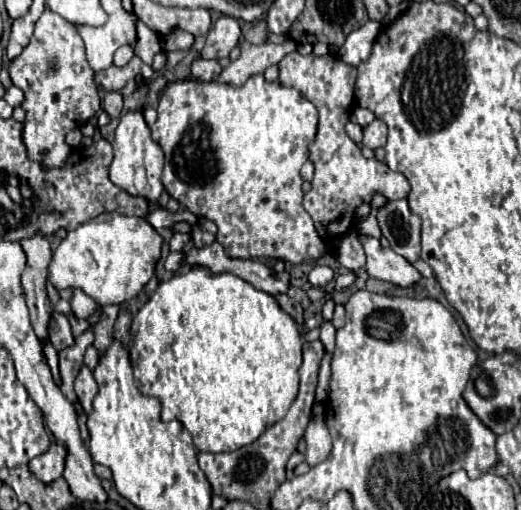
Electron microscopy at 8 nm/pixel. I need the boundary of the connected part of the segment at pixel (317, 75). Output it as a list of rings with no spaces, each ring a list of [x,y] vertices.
[[[293,51],[279,63],[279,81],[301,91],[319,111],[317,135],[309,149],[309,159],[315,165],[315,177],[311,181],[313,189],[305,195],[303,207],[315,221],[319,237],[323,233],[325,239],[339,239],[349,233],[355,223],[355,209],[361,203],[371,203],[375,193],[381,193],[387,201],[405,199],[409,193],[409,181],[403,173],[395,173],[375,159],[365,159],[361,149],[345,133],[347,113],[353,105],[355,77],[357,69],[337,55],[317,57],[313,53],[301,55]]]

